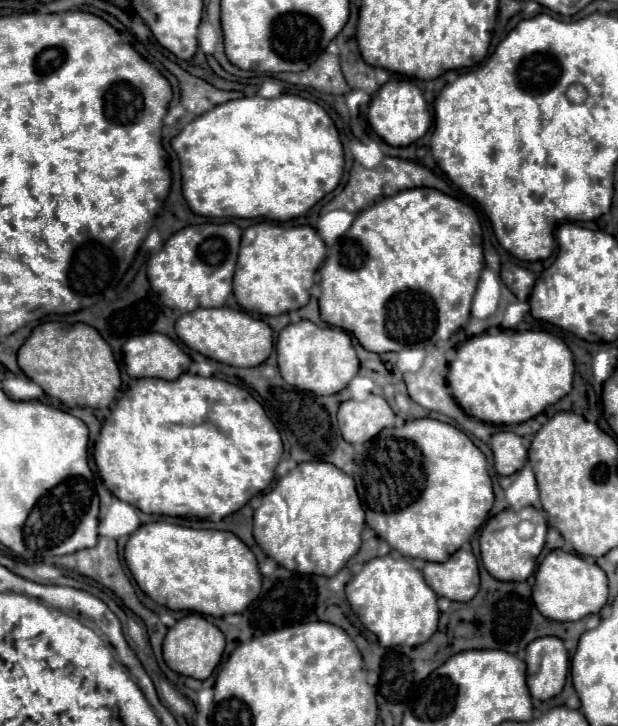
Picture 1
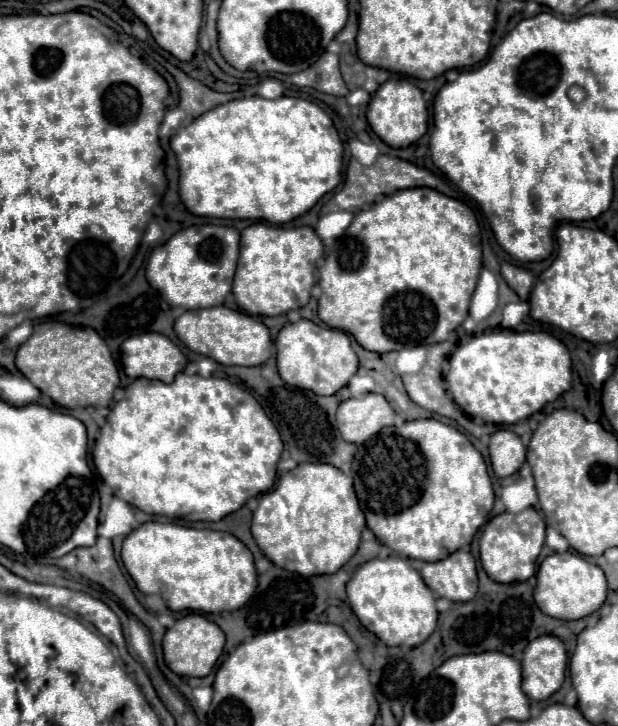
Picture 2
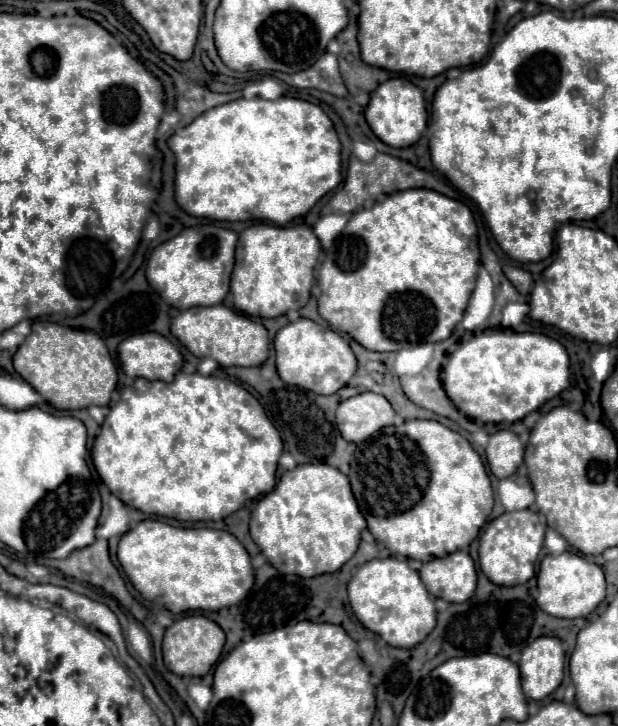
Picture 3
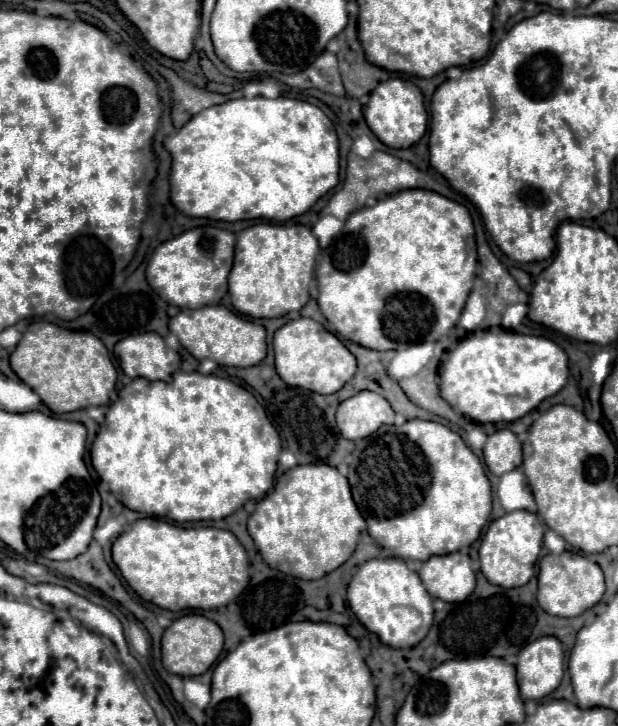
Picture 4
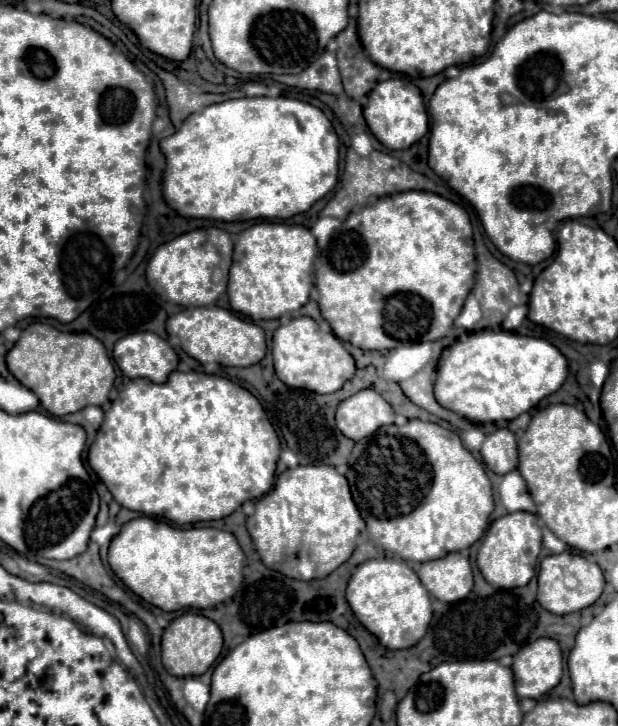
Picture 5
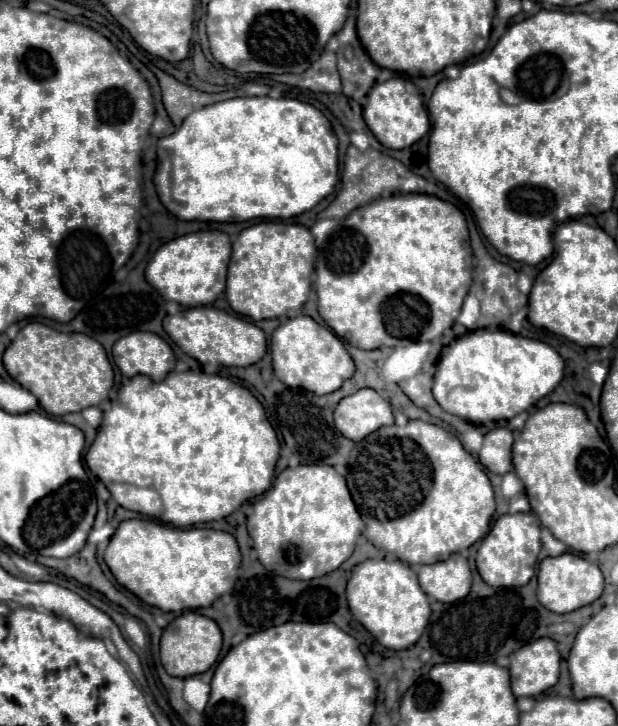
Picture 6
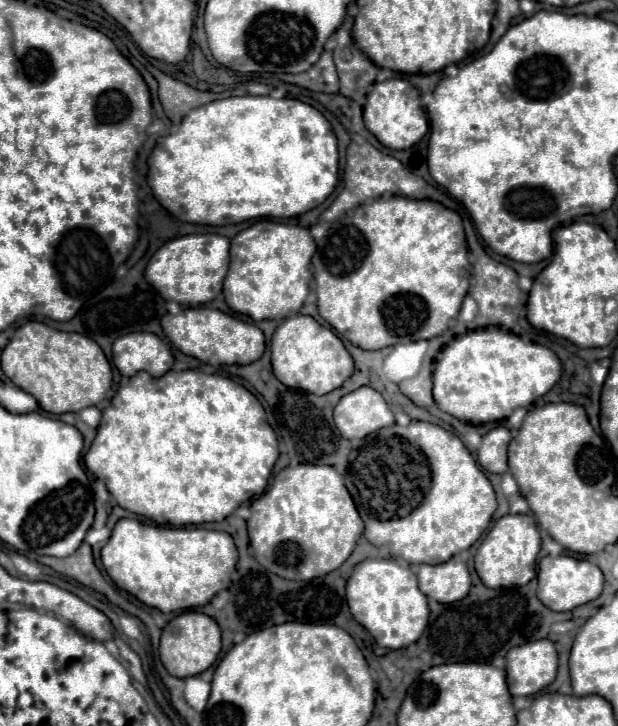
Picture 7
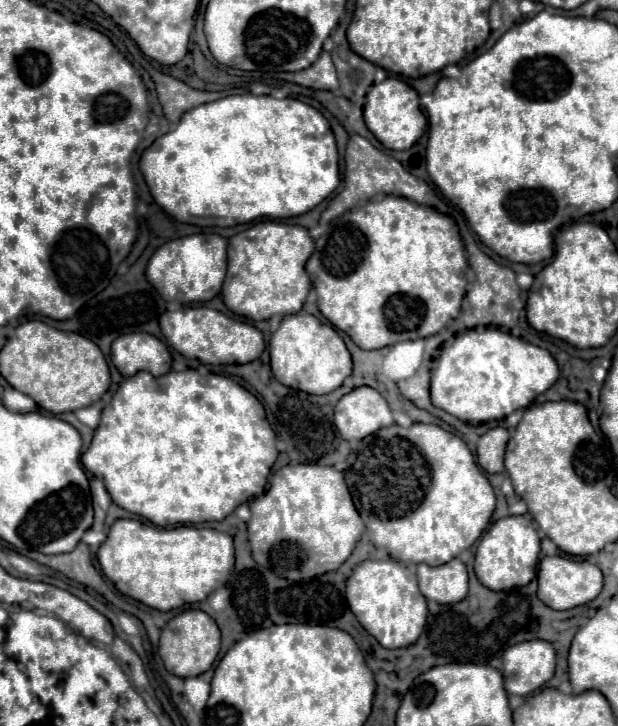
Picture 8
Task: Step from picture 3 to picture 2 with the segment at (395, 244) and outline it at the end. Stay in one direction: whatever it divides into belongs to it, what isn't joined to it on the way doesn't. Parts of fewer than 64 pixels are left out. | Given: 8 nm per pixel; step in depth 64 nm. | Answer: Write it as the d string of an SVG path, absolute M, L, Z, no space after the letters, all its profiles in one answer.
M410 188L410 190L400 190L392 196L386 196L382 202L372 204L368 210L360 210L352 224L346 228L346 232L340 236L338 246L326 254L326 260L322 264L320 272L320 288L322 296L318 300L318 316L324 320L330 328L348 332L354 336L354 340L372 352L392 352L392 350L402 350L408 346L418 346L418 344L438 344L448 338L450 332L454 332L466 318L468 314L468 304L474 294L478 274L482 268L482 248L480 248L480 238L478 238L478 222L474 212L460 200L448 198L432 188Z

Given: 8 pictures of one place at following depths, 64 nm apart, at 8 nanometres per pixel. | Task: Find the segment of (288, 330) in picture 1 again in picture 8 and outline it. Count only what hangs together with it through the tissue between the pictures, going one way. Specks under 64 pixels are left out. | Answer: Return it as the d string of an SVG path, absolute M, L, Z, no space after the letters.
M304 312L282 318L280 328L270 338L270 366L280 384L308 394L328 394L352 374L352 358L340 334Z

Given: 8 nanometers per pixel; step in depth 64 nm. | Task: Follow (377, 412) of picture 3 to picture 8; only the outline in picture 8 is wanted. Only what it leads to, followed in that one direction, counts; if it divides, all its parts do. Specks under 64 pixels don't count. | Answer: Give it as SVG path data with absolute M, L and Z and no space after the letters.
M360 386L344 394L334 406L334 426L344 440L362 440L392 424L394 418L388 402L370 386Z

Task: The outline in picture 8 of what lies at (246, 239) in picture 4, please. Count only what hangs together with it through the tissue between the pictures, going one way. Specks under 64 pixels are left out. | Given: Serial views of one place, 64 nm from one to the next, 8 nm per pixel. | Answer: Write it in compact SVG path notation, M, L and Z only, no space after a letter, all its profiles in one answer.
M266 220L236 234L228 242L228 272L222 286L222 300L234 314L250 320L296 314L310 290L310 276L304 266L314 252L308 230L284 221Z

